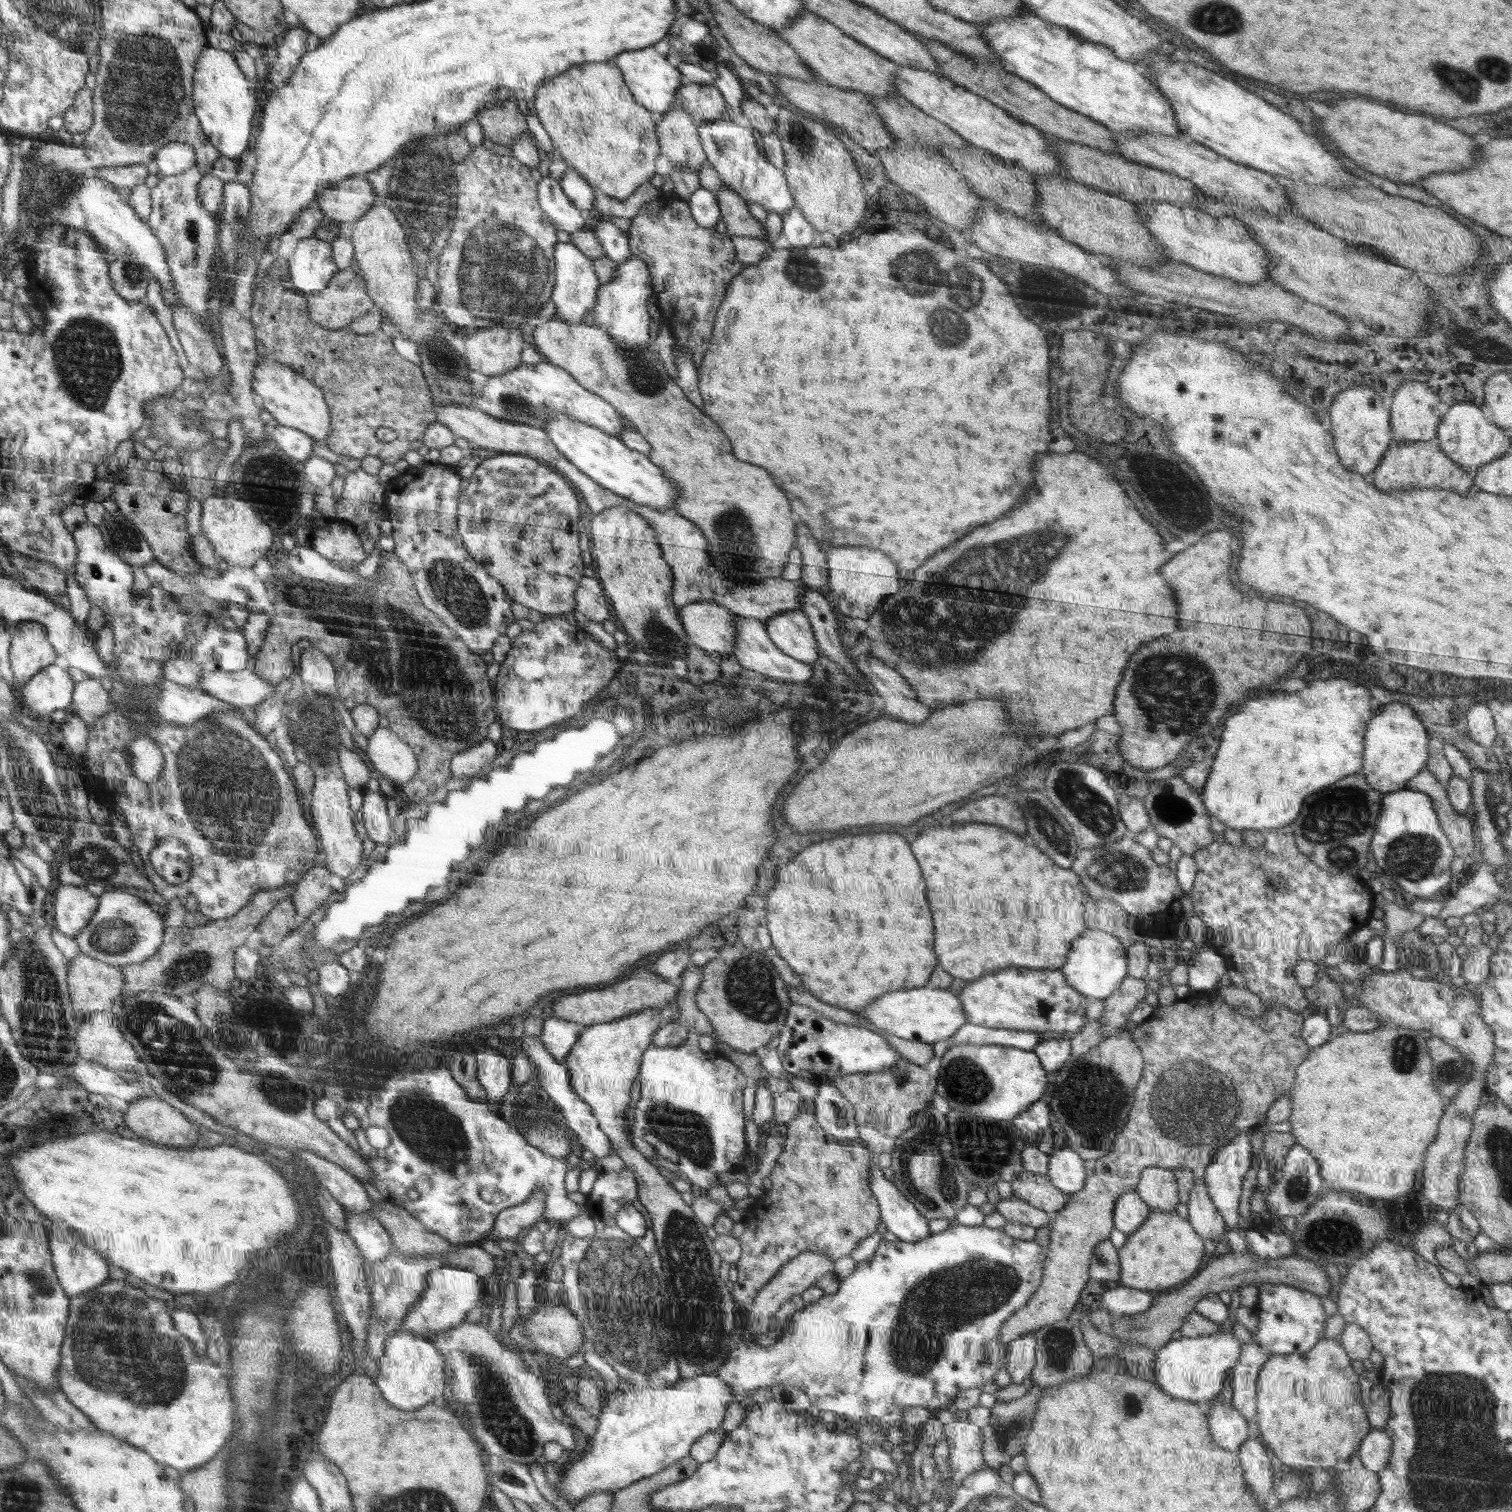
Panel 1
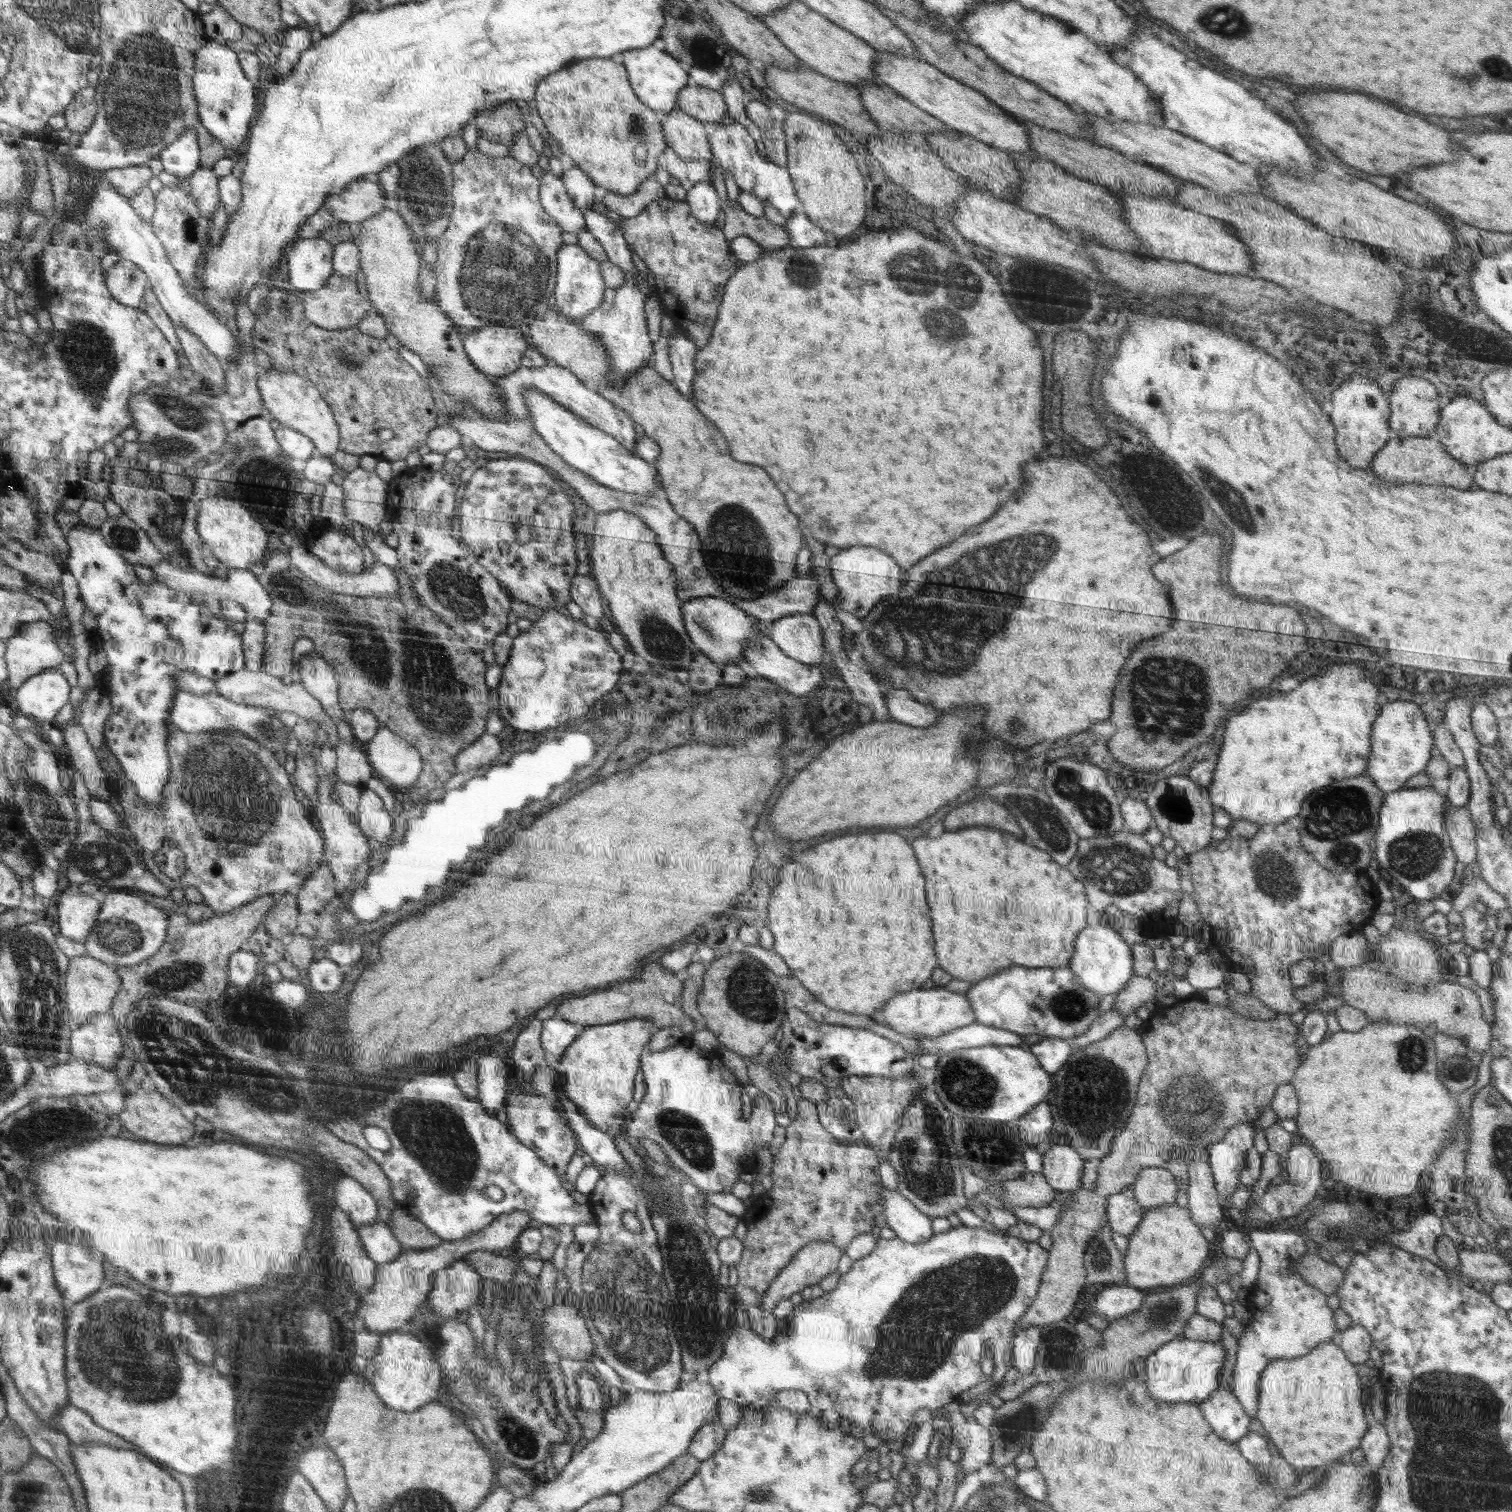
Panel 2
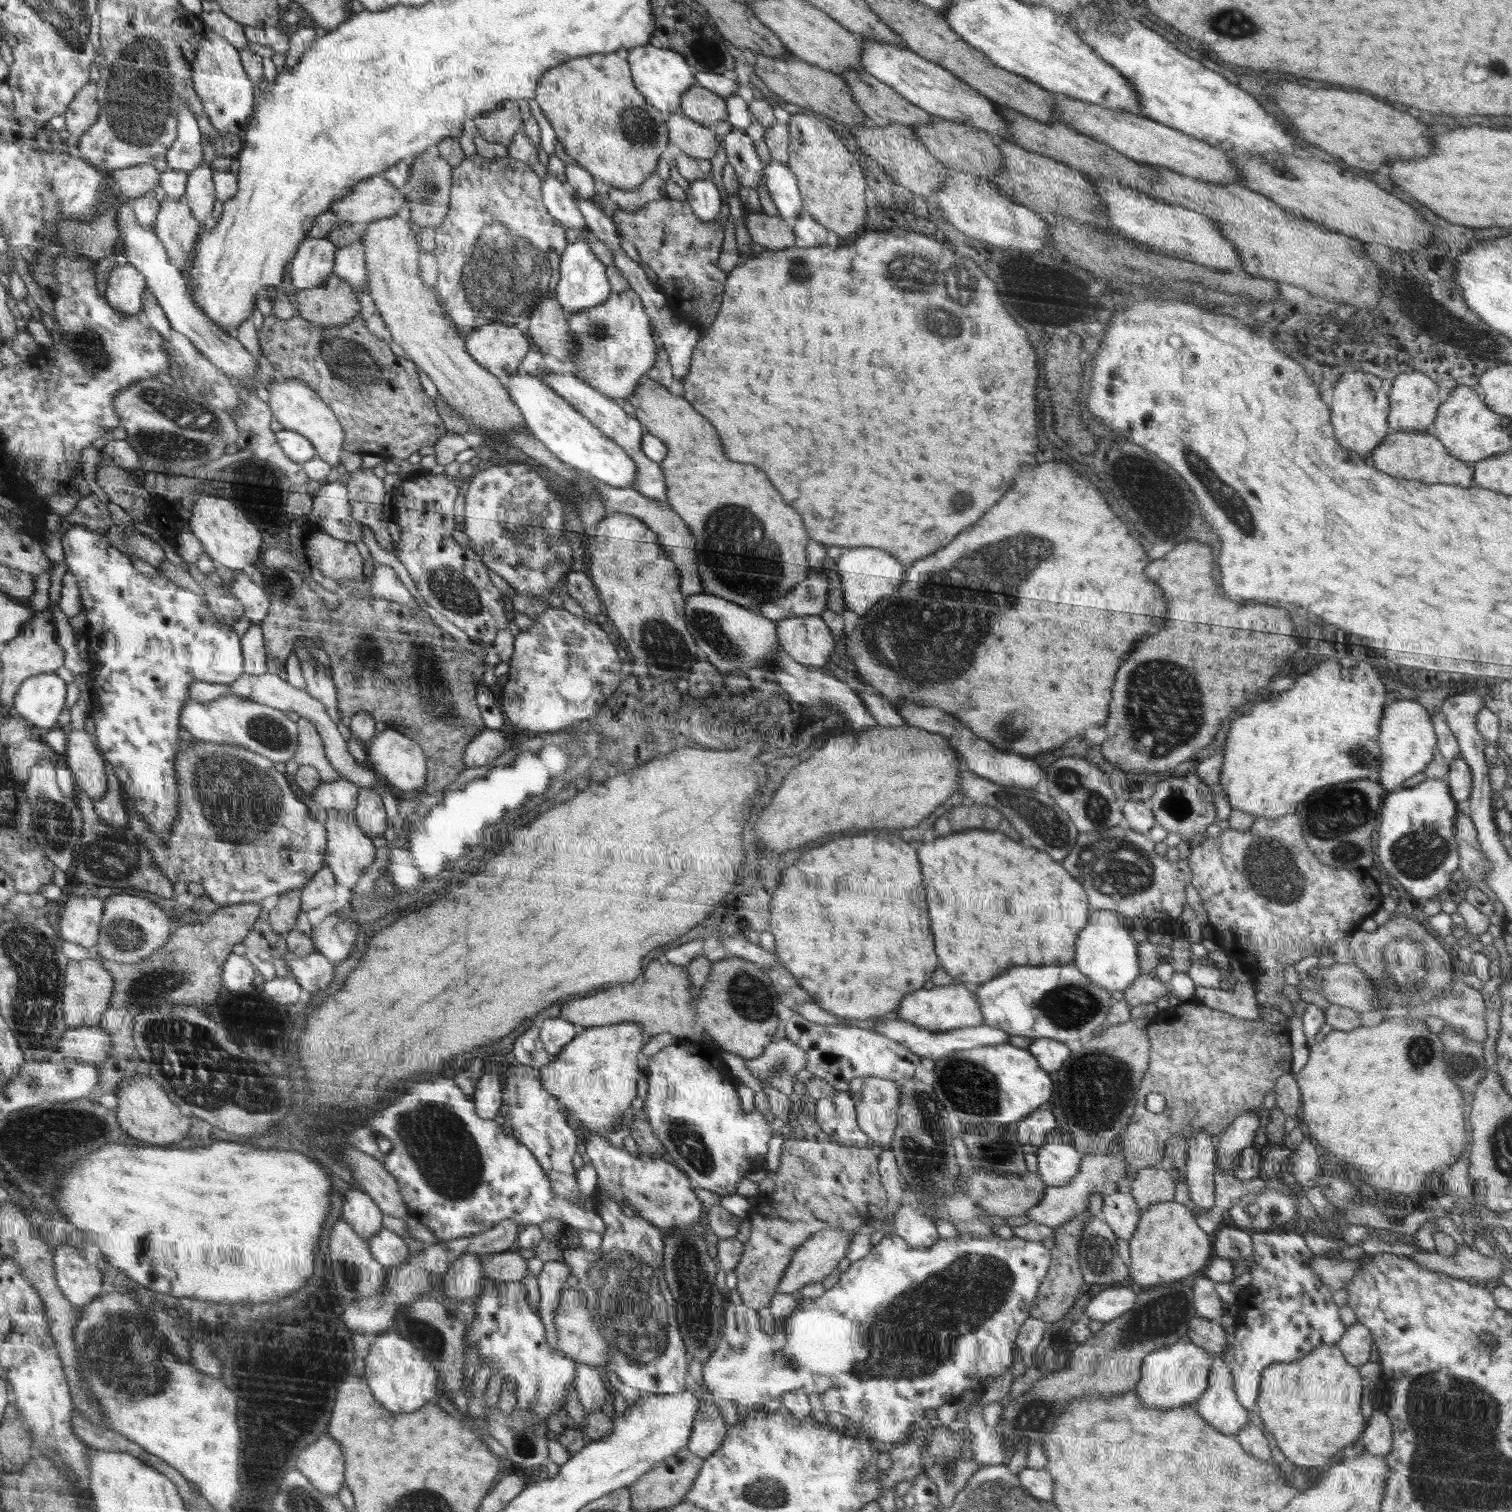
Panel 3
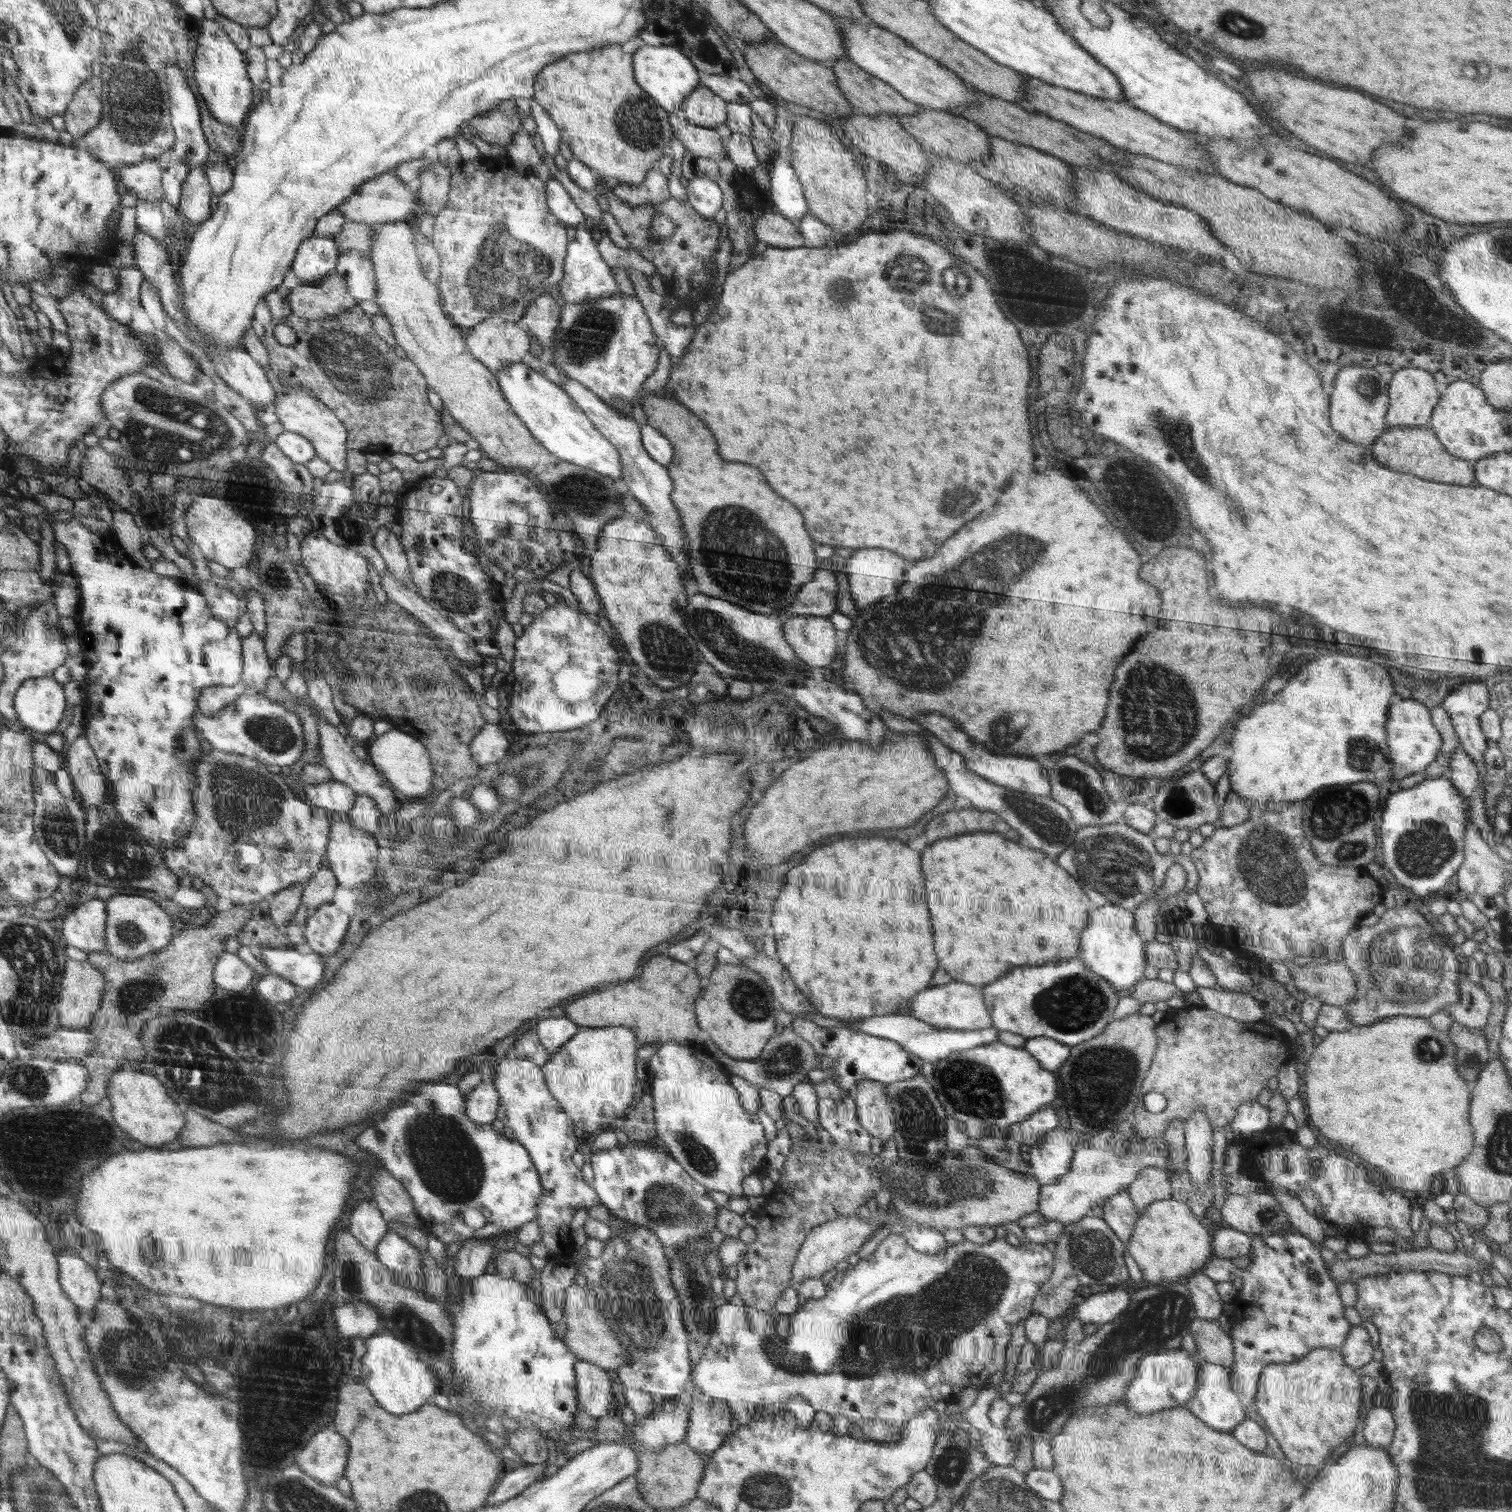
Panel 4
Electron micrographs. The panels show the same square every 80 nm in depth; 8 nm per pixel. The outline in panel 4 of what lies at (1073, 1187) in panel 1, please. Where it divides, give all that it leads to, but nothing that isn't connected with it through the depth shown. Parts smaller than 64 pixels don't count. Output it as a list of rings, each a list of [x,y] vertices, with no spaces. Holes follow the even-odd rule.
[[[1051,1130],[1044,1136],[1045,1140],[1031,1145],[1030,1173],[1044,1187],[1058,1182],[1060,1177],[1068,1173],[1073,1156],[1074,1144],[1072,1134],[1064,1130]]]

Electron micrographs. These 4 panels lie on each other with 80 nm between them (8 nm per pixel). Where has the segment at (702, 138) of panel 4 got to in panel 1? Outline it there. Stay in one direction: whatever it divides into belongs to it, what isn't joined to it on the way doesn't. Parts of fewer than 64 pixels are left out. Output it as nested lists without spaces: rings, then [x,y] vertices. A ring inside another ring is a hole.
[[[673,108],[668,113],[660,115],[658,121],[658,139],[663,146],[663,155],[666,156],[671,166],[675,168],[687,166],[690,170],[700,171],[702,162],[707,158],[698,136],[697,119],[680,108]]]

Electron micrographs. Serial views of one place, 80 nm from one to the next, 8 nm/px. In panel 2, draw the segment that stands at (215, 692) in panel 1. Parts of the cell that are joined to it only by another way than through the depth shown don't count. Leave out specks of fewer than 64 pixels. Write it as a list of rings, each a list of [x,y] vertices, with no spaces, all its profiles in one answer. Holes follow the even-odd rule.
[[[242,669],[236,673],[230,673],[216,679],[215,692],[224,699],[234,703],[264,707],[280,713],[294,712],[300,716],[301,720],[306,720],[308,723],[314,725],[323,737],[328,738],[329,745],[333,749],[336,746],[335,742],[340,739],[336,732],[336,724],[324,712],[322,704],[312,694],[309,694],[302,683],[284,683],[280,678],[276,678],[264,671]]]

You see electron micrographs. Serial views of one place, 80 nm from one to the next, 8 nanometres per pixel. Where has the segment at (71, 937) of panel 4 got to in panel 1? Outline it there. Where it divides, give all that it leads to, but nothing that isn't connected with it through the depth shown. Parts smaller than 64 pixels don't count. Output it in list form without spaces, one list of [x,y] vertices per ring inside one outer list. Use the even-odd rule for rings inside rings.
[[[56,886],[53,893],[57,930],[72,937],[82,932],[99,908],[98,898],[85,886]]]

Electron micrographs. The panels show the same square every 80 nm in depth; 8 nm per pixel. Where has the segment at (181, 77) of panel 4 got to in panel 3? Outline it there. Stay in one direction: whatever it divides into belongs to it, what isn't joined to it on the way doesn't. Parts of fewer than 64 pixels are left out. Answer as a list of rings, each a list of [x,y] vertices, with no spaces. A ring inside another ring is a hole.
[[[180,104],[179,118],[180,138],[166,154],[167,168],[189,173],[200,167],[203,162],[202,136],[194,113],[186,107],[186,104]]]

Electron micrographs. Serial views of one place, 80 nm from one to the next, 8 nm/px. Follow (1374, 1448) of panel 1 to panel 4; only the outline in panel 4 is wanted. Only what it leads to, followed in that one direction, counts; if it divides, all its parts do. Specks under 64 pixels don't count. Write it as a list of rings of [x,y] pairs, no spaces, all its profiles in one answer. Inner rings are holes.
[[[1376,1405],[1372,1407],[1365,1419],[1366,1426],[1362,1430],[1365,1438],[1364,1444],[1374,1448],[1390,1448],[1395,1431],[1393,1414],[1388,1410],[1388,1405]]]

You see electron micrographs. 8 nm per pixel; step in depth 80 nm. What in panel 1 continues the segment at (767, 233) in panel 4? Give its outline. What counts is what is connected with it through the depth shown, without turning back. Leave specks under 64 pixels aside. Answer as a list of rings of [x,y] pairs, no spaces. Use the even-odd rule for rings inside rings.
[[[722,185],[716,192],[717,203],[722,222],[726,225],[726,234],[745,237],[765,237],[765,224],[752,217],[745,200],[727,185]]]

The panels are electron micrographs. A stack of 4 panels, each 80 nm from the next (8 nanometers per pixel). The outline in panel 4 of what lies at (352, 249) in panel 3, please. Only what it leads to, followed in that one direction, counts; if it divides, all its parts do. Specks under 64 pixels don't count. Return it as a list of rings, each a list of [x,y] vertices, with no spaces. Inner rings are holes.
[[[349,250],[340,255],[336,272],[343,276],[349,286],[350,294],[358,300],[374,300],[376,290],[373,262],[358,251]]]

